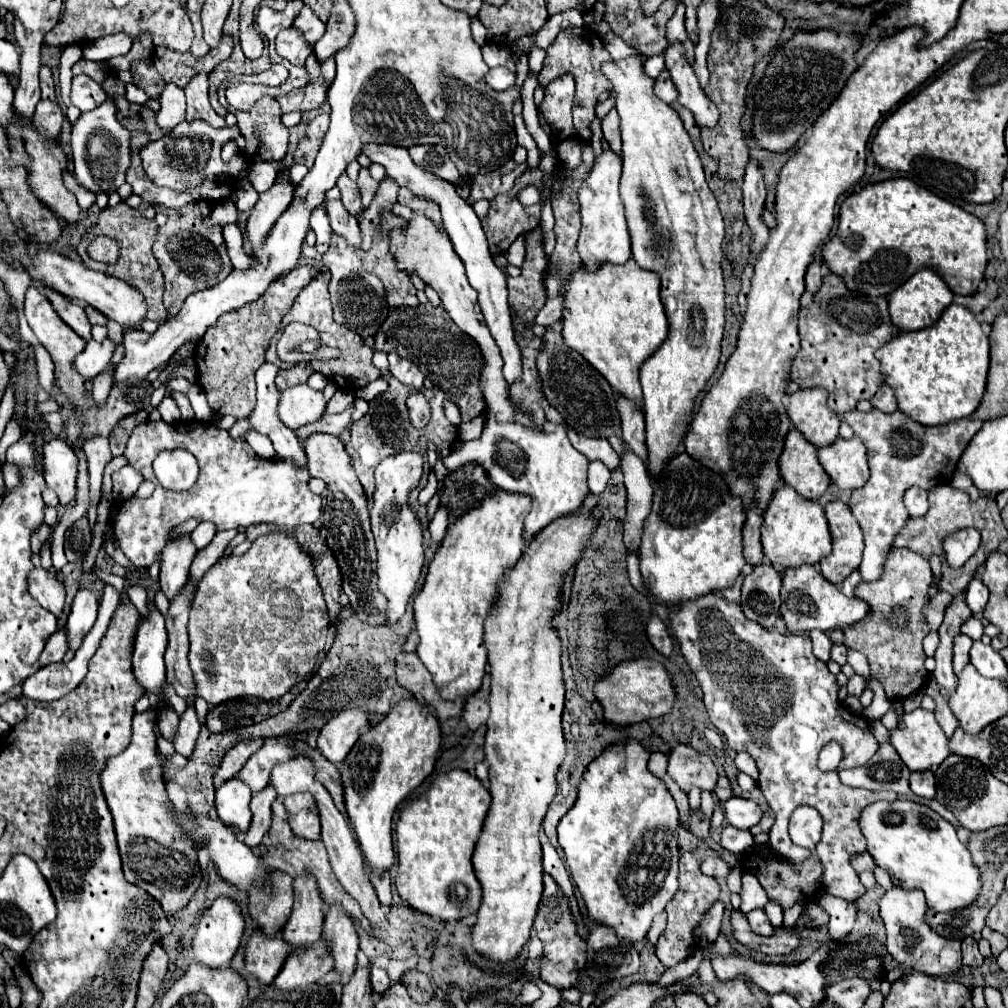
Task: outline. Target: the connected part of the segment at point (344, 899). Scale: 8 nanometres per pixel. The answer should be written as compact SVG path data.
M279 799L273 801L271 809L273 809L273 825L271 825L271 829L267 833L267 839L263 839L263 847L267 847L267 849L259 849L259 853L263 857L263 863L267 863L267 867L271 867L271 869L279 869L283 873L289 873L293 879L303 877L305 873L309 873L317 883L317 889L319 889L319 895L321 895L323 903L329 905L329 907L331 905L341 905L347 911L347 915L353 919L355 931L359 933L359 939L361 939L361 951L367 957L371 957L371 955L379 957L383 953L387 953L387 947L375 937L375 931L371 929L371 925L367 927L367 919L361 915L359 903L351 895L347 895L347 891L343 891L341 883L333 875L333 869L331 869L331 863L329 863L329 857L327 857L327 851L325 851L323 843L295 837L289 823L287 823L287 811L285 811L285 807L283 807L283 803Z

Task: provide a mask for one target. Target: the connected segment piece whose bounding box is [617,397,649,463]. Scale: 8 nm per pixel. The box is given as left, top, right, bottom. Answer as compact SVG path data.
M619 397L617 399L617 411L621 415L621 427L623 427L623 441L625 445L647 463L647 443L645 443L645 419L639 407L635 407L629 399Z

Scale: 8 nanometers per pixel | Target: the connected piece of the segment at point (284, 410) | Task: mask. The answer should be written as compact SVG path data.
M295 385L281 391L277 415L283 425L297 431L299 427L315 423L323 415L325 405L321 391L315 391L309 385Z

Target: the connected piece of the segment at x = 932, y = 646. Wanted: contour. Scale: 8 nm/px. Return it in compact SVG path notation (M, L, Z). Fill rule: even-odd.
M929 631L927 639L923 639L923 649L925 649L927 657L933 657L935 655L933 651L937 651L937 647L939 647L939 635L937 635L937 631Z

